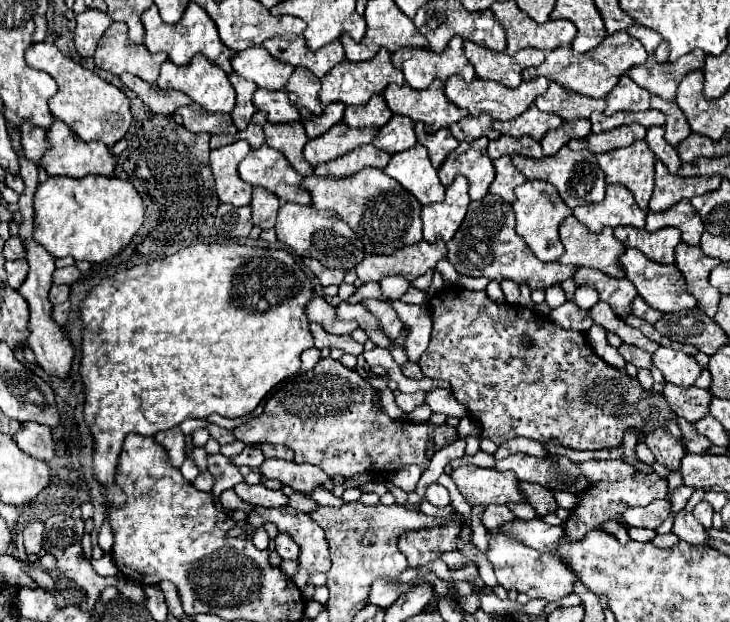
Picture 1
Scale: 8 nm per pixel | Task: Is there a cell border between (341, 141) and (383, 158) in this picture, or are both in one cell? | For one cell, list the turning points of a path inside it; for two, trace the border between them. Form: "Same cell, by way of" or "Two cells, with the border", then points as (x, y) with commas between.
Two cells, with the border (314, 168), (314, 166), (321, 163), (329, 163), (329, 161), (343, 157), (343, 155), (347, 155), (347, 153), (350, 153), (357, 147), (374, 142)

